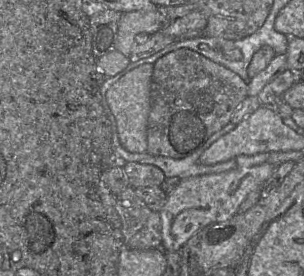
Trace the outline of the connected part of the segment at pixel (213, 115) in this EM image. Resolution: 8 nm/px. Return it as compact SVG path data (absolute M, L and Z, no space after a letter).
M180 48L154 63L147 150L150 155L185 158L225 127L248 96L248 83L238 74L191 49Z

